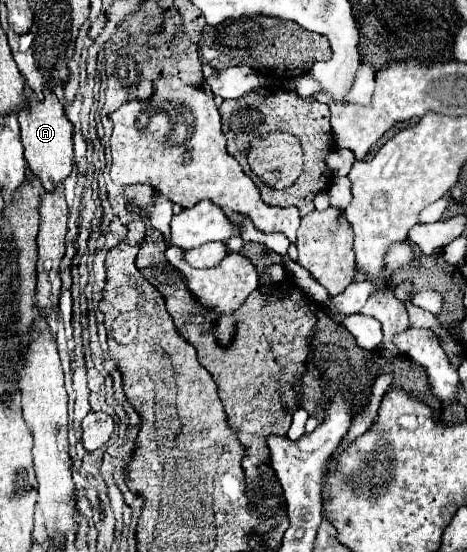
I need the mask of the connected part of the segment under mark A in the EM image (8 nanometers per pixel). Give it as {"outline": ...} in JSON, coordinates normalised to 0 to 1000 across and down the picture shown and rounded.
{"outline":[[[103,165],[94,183],[81,183],[69,168],[56,194],[43,201],[43,241],[51,263],[51,284],[73,321],[90,332],[94,346],[111,346],[133,335],[158,306],[158,270],[154,270],[154,223],[146,219],[124,176]]]}

